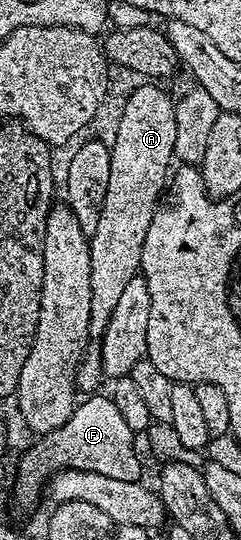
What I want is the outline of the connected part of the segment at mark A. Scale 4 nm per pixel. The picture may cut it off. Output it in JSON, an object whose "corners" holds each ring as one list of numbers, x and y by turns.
{"corners":[[144,83,148,85,140,85,128,98,124,101,124,110,120,113,120,118,116,121,116,138,110,141,110,181,106,188,105,203,102,204,102,213,99,216,99,222,97,230,90,235,90,244,88,250,90,251,90,327,88,328,89,345,84,351,83,359,79,363,79,367,76,369,76,385,77,390,82,393,94,393,100,385,100,381,103,382,104,376,101,371,101,349,100,341,103,340,106,327,109,326,109,321,113,317,115,304,118,303,119,298,123,294,127,283,130,283,130,279,134,279,140,273,140,260,142,259,142,251,144,250,144,244,146,243,146,231,150,231,150,223,154,219,156,214,156,207,162,200,162,194,165,192,166,186,170,180,170,168,168,164,173,164,176,152,174,151,174,135,176,134,176,101,173,98,168,98,168,93,164,89,159,89,159,84,156,83]]}

